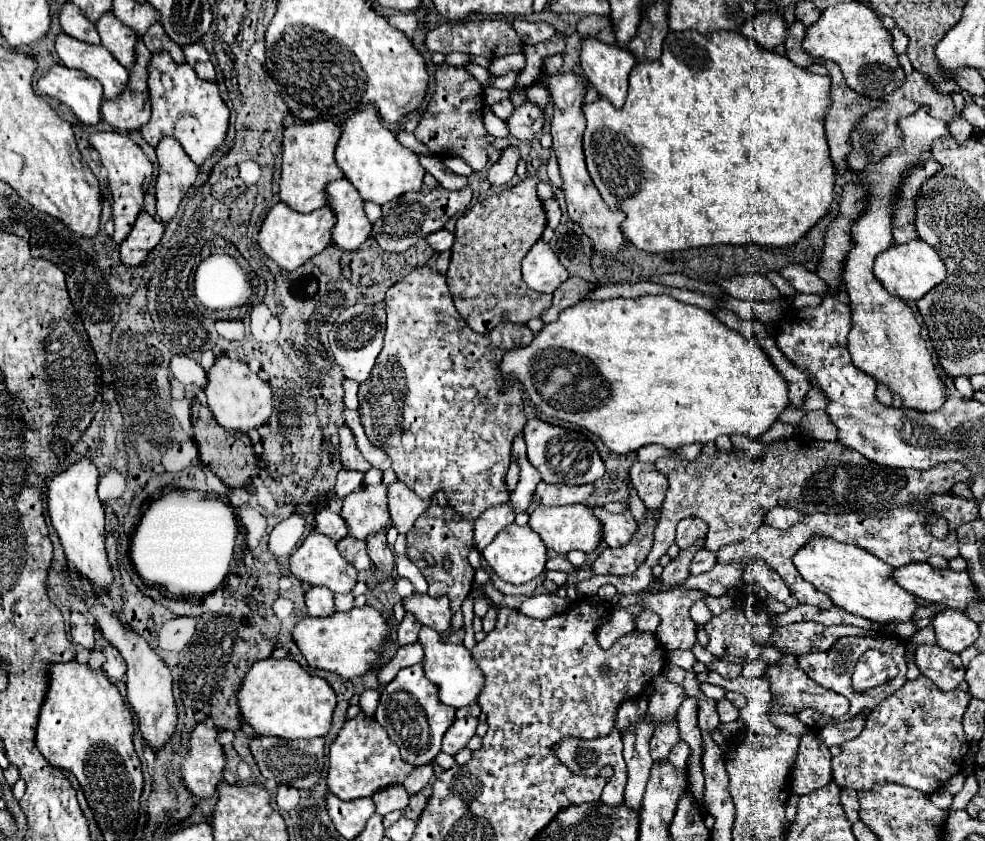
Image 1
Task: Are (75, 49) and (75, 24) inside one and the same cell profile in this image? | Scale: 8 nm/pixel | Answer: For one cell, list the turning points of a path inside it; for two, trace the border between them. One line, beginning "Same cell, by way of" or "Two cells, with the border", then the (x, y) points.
Two cells, with the border (62, 33), (68, 34), (73, 38), (77, 38), (77, 40), (88, 42), (89, 44), (99, 45), (101, 43)

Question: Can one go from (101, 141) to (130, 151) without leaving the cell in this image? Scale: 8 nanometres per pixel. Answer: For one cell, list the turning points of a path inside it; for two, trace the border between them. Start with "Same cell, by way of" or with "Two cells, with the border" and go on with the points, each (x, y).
Same cell, by way of (116, 157)

